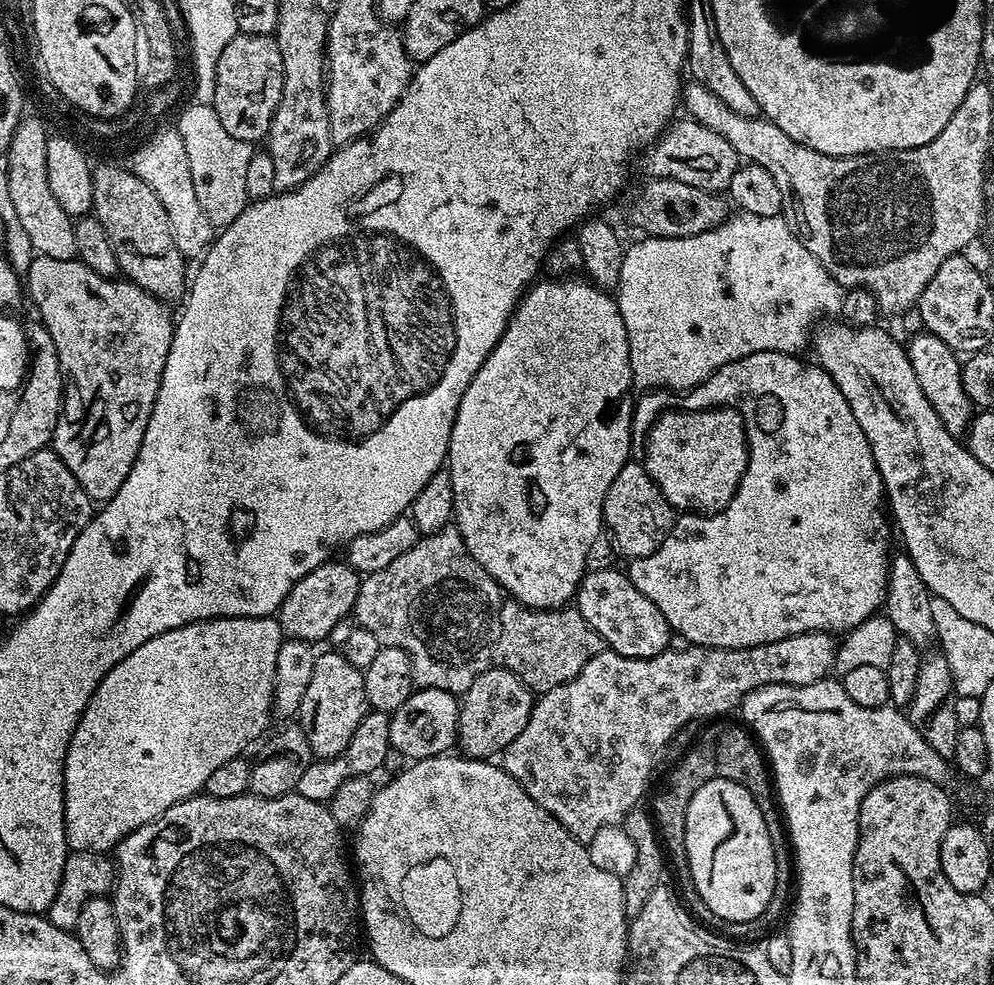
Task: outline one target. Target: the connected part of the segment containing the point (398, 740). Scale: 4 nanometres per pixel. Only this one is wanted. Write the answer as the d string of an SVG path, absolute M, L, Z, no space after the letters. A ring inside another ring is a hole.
M416 688L388 717L390 722L390 748L393 753L415 762L431 756L443 756L455 745L460 705L457 697L446 690Z

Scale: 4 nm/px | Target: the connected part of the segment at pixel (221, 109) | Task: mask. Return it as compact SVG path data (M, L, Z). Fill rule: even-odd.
M237 34L233 40L222 50L217 64L217 77L214 80L214 98L211 104L217 112L223 130L233 138L244 140L250 145L255 145L256 140L263 141L270 130L270 122L274 118L274 110L282 98L282 54L278 50L272 36L245 36Z

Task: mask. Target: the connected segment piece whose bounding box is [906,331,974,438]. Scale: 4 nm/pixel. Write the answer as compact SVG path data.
M926 331L913 335L909 340L912 341L907 341L906 347L910 366L914 366L914 375L918 378L918 386L922 386L922 394L926 394L926 402L934 406L934 414L942 418L942 426L946 426L950 435L963 437L972 425L974 405L966 394L966 386L962 386L961 357L950 346L946 346L942 338L931 336Z

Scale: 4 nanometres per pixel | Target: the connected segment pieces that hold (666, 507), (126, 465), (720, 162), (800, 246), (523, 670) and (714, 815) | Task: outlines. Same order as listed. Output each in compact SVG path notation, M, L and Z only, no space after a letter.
M629 460L610 484L603 499L603 518L607 531L611 531L619 550L633 560L649 557L662 546L676 521L676 510L666 502L641 461Z
M33 255L26 273L26 296L36 303L40 311L39 323L47 328L58 350L60 371L64 377L64 403L54 426L51 449L78 478L82 490L94 502L106 502L118 494L146 434L166 354L170 350L174 316L168 313L169 305L154 298L127 278L113 278L94 274L90 266L78 259L55 260L49 256Z
M691 118L680 119L673 119L659 140L647 149L648 168L652 171L649 173L656 178L686 182L686 186L698 186L707 192L723 193L730 178L734 178L734 170L742 163L739 154L722 134L714 134L714 130Z
M740 212L735 216L719 227L706 230L702 234L694 234L686 238L662 238L661 236L640 238L637 244L627 245L622 258L620 286L615 289L614 299L620 308L622 322L626 326L626 338L630 346L632 383L637 389L671 390L673 393L680 394L689 388L697 388L703 380L710 378L712 372L718 371L722 366L746 358L750 354L759 352L803 353L803 348L809 347L818 321L821 318L835 317L840 307L843 306L846 289L828 273L826 266L822 266L822 262L818 262L818 258L814 258L814 254L810 254L810 250L806 250L804 241L800 239L795 227L783 215L774 218L758 218Z
M505 599L500 605L498 660L509 668L533 693L543 694L573 680L602 651L600 635L582 618L575 606L527 608L517 600Z
M717 778L706 782L706 786L702 786L694 798L690 798L690 810L686 810L684 849L694 886L717 921L744 924L747 920L759 921L763 917L776 889L776 855L766 818L762 818L762 810L752 795L738 786L738 782Z

